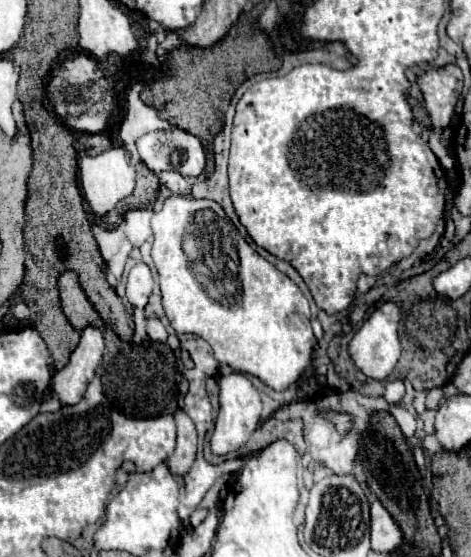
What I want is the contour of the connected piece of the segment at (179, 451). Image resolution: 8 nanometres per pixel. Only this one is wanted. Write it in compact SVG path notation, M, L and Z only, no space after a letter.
M183 409L175 411L175 423L177 423L177 447L165 463L171 469L171 473L185 475L197 455L197 429Z

